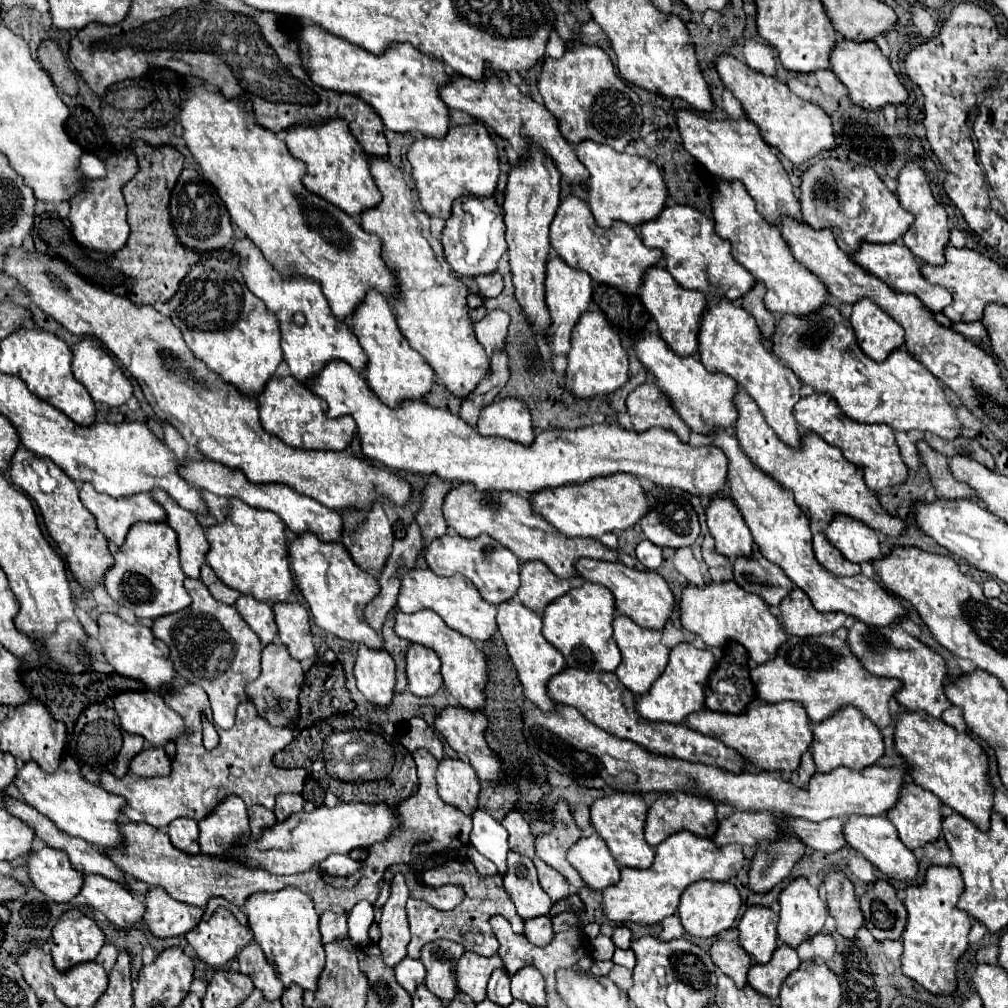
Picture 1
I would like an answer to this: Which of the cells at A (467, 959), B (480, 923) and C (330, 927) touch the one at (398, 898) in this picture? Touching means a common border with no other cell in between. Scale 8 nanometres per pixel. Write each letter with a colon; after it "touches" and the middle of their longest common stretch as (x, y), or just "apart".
A: apart
B: touches (408, 925)
C: apart

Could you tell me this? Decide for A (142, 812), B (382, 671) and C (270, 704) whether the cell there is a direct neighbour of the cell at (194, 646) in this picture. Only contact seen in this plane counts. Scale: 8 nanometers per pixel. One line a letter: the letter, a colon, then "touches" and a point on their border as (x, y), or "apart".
A: touches (205, 693)
B: apart
C: touches (257, 676)

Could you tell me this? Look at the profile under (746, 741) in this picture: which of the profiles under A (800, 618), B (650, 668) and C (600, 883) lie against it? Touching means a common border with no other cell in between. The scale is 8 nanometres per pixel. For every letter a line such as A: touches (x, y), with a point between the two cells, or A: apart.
A: apart
B: apart
C: apart

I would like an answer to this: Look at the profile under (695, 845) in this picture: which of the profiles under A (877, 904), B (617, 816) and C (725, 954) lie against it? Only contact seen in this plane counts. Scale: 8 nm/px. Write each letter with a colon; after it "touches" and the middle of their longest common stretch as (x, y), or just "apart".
A: apart
B: touches (642, 868)
C: apart

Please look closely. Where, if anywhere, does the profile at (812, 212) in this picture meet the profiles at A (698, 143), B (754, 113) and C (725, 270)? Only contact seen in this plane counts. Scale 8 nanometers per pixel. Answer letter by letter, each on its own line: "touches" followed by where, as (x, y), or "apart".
A: touches (800, 206)
B: touches (814, 159)
C: apart

